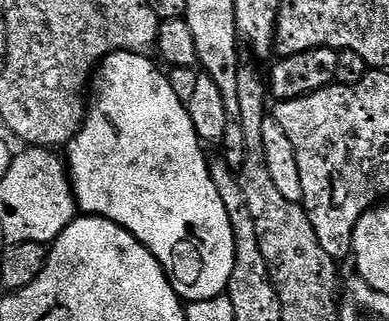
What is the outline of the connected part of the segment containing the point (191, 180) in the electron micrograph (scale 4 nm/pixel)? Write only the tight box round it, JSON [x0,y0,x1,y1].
[65,50,235,303]

